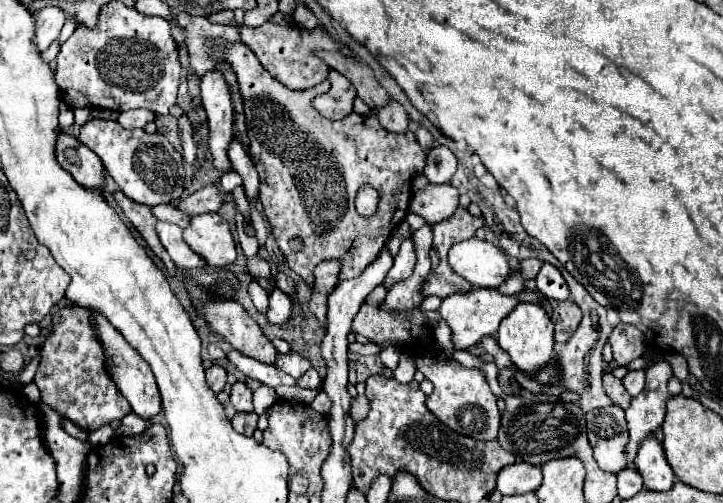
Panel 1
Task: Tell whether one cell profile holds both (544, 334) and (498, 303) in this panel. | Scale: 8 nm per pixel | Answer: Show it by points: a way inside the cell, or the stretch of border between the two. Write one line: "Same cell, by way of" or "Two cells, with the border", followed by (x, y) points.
Two cells, with the border (495, 337), (502, 320), (518, 304), (534, 303), (545, 308)

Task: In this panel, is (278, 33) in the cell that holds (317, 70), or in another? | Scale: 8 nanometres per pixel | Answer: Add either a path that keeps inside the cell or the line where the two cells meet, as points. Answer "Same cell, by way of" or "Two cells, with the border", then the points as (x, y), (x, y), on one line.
Same cell, by way of (311, 62), (288, 46)

